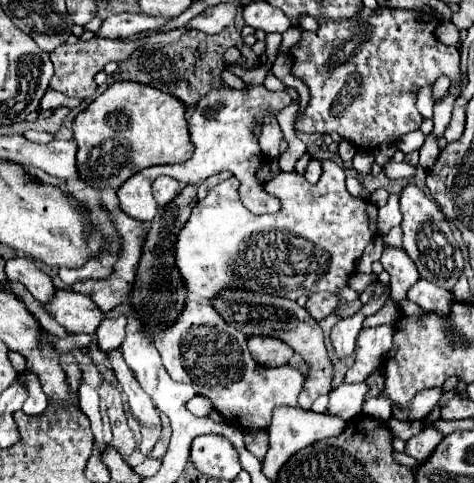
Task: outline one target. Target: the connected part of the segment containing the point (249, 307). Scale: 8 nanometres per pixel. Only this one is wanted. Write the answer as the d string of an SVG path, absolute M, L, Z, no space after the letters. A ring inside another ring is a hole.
M237 290L235 294L223 294L223 298L219 298L219 302L215 302L215 310L223 316L223 320L227 324L235 326L237 330L243 330L245 336L279 338L285 344L289 344L293 348L293 352L305 360L305 364L309 366L309 374L307 374L303 390L299 394L301 408L309 410L311 404L319 396L331 392L333 362L327 356L327 348L323 342L323 330L321 330L319 322L315 322L315 318L311 318L311 314L307 314L307 310L301 308L297 302L287 300L287 298L271 298L269 294L243 294Z

